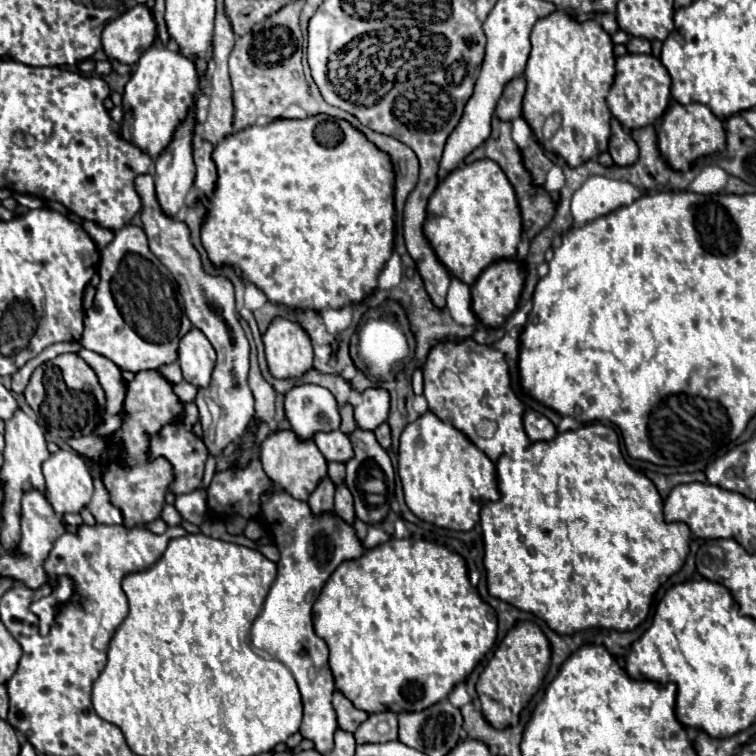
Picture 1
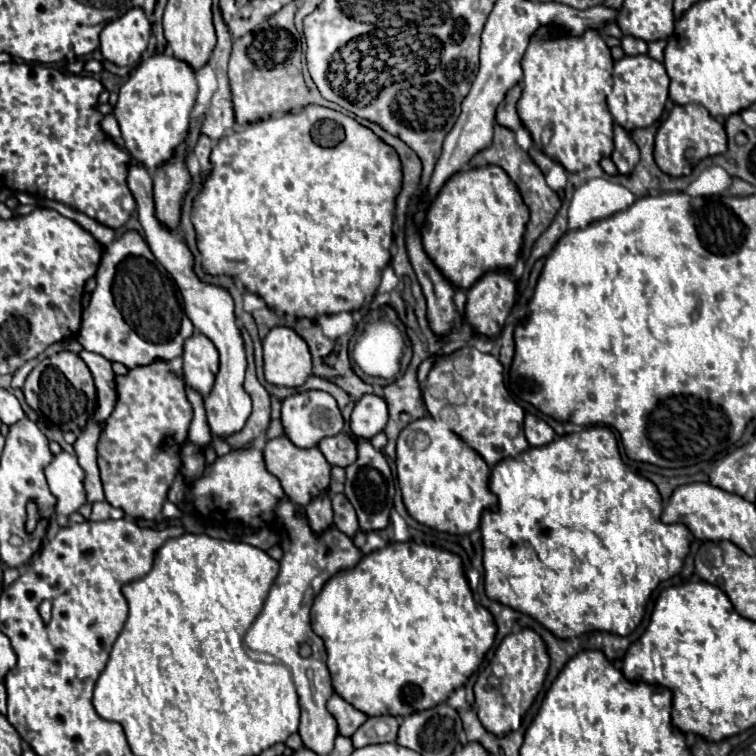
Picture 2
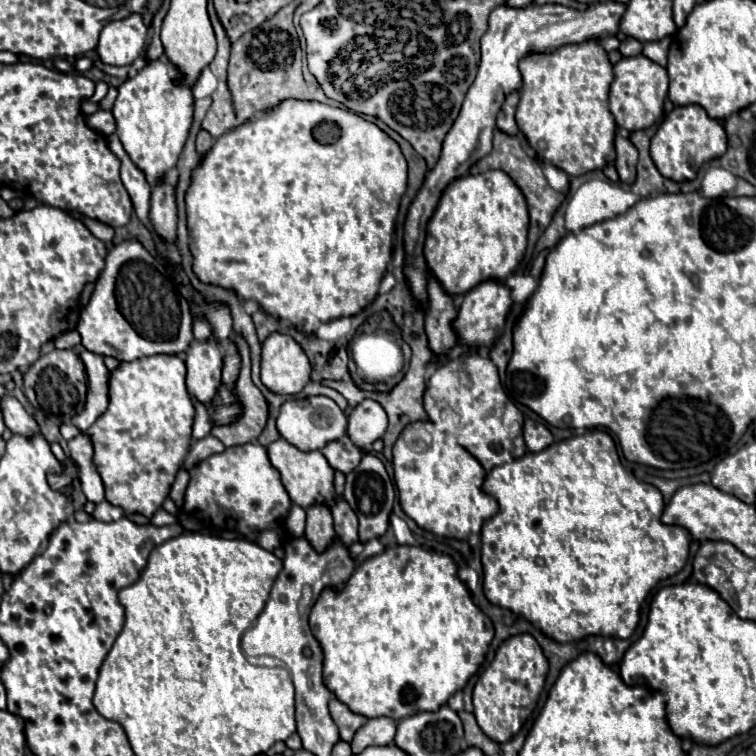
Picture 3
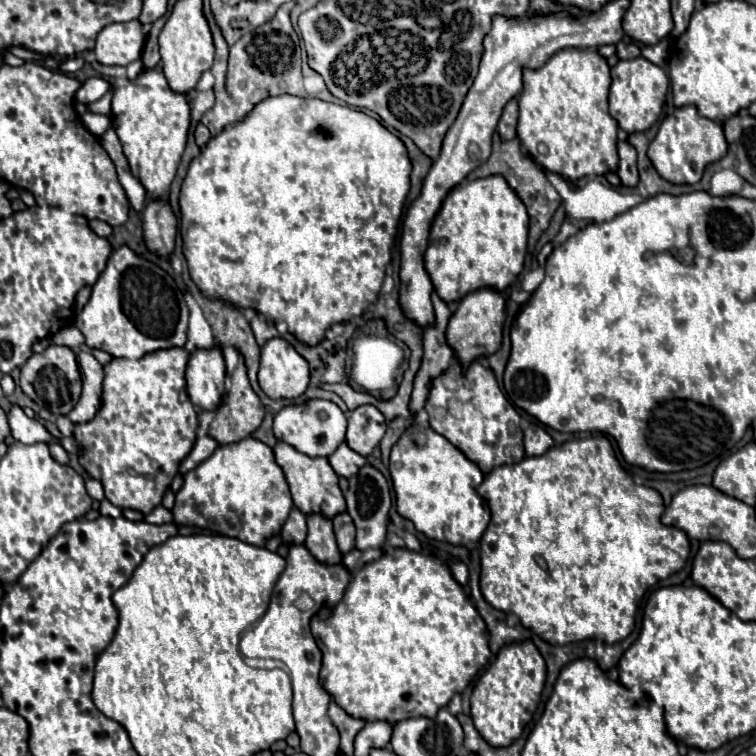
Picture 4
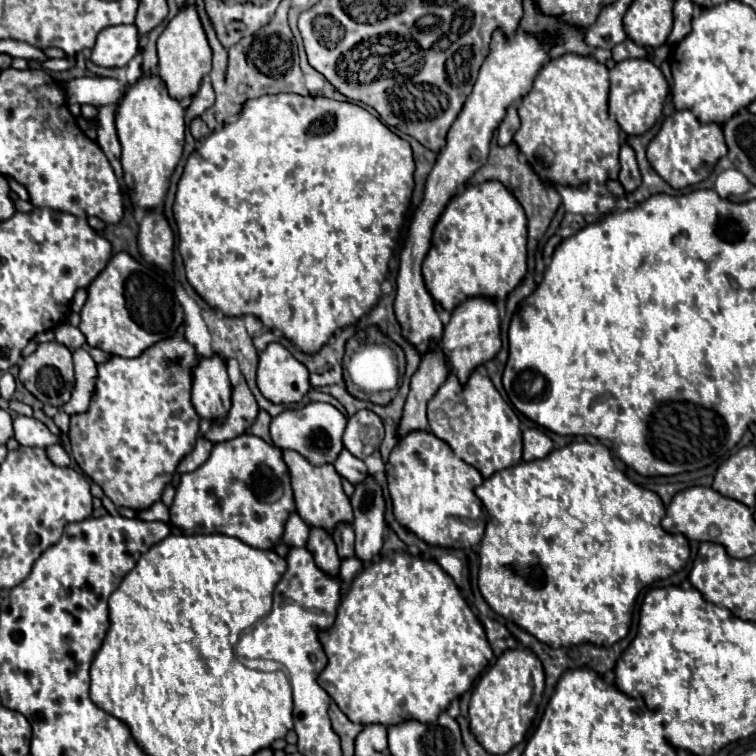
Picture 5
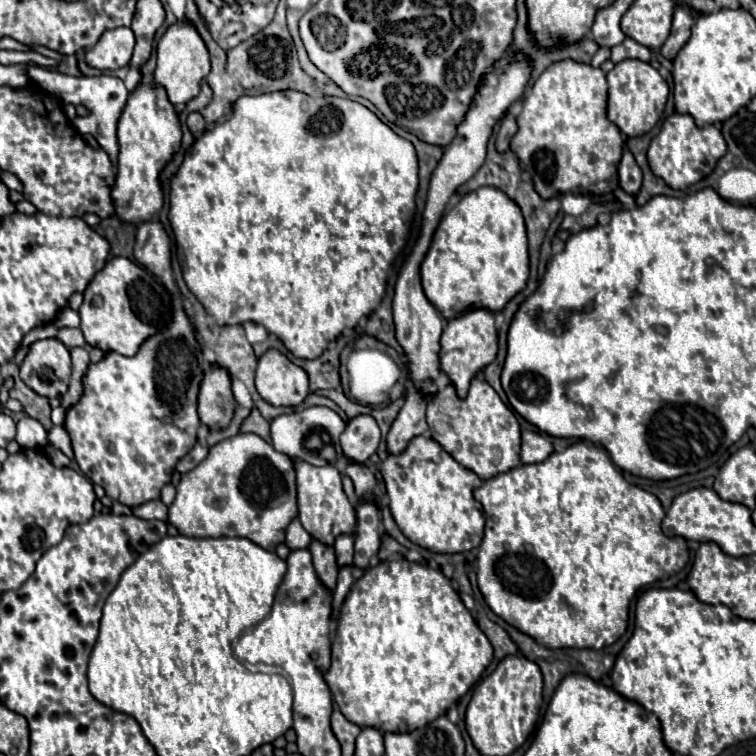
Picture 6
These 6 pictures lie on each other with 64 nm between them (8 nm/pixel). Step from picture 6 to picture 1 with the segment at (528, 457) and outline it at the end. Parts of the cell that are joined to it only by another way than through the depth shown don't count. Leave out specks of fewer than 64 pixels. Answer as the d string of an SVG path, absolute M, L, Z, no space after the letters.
M526 410L524 412L524 430L532 442L552 440L556 436L556 426L540 412Z

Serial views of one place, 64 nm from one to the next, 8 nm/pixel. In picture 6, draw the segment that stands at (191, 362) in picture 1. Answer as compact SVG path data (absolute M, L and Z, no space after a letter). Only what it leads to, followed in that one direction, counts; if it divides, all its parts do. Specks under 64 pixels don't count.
M210 366L204 370L198 396L198 416L210 430L222 430L230 424L234 412L234 396L230 388L230 374L226 368Z

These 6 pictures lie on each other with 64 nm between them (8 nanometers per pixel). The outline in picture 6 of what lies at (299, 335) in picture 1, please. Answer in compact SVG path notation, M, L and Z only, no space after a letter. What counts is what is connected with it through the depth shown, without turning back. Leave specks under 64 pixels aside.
M276 348L258 360L256 388L272 406L298 406L308 394L308 374Z

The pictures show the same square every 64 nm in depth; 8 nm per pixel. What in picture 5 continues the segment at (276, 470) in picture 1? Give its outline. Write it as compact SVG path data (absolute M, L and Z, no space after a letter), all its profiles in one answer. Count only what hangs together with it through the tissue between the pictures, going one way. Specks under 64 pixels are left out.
M282 450L282 458L284 458L288 472L290 472L296 512L302 516L302 520L308 526L322 526L328 532L332 532L338 522L344 522L344 520L352 522L350 500L344 494L342 484L340 484L340 474L334 470L332 464L314 466L312 462L304 460L304 456L300 456L298 452L292 452L292 450Z

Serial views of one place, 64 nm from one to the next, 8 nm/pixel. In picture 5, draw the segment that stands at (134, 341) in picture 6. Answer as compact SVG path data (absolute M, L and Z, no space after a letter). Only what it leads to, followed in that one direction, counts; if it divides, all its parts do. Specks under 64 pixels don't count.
M118 252L110 258L108 266L96 276L96 280L88 286L88 300L80 312L80 332L86 336L86 342L94 348L100 348L108 354L122 358L138 358L152 344L172 338L178 328L184 324L184 308L176 300L174 292L166 284L166 278L150 266L134 260L128 252Z

